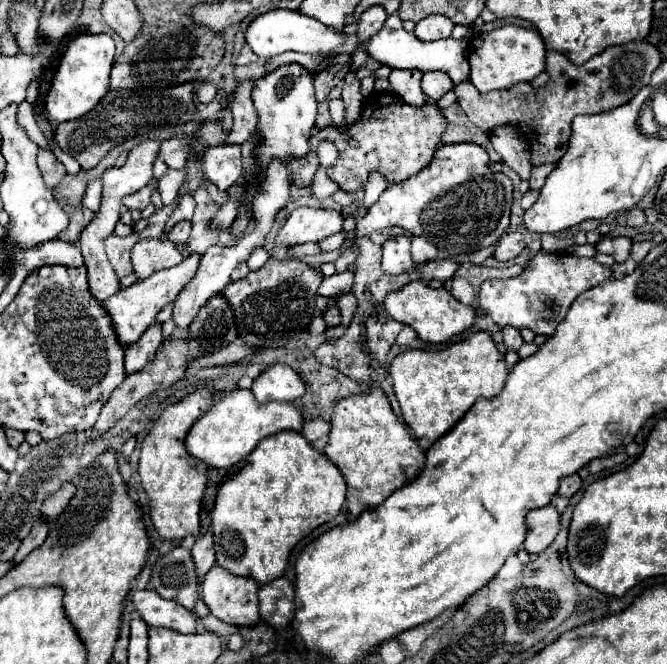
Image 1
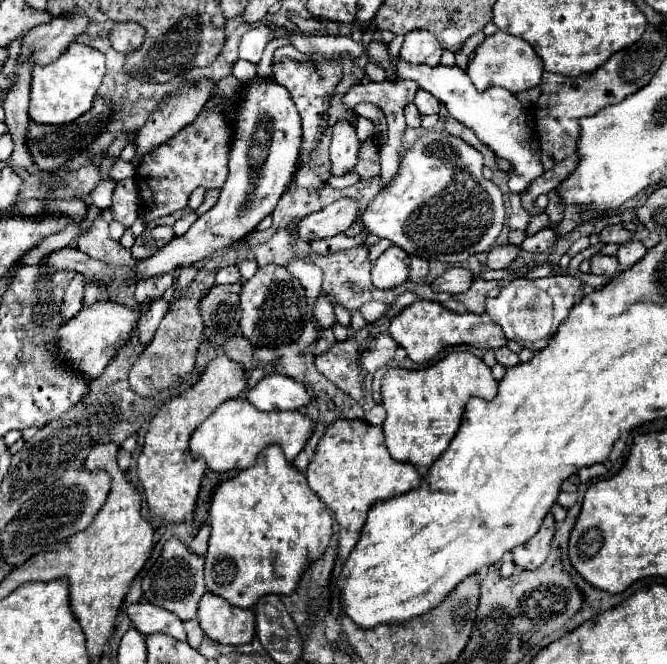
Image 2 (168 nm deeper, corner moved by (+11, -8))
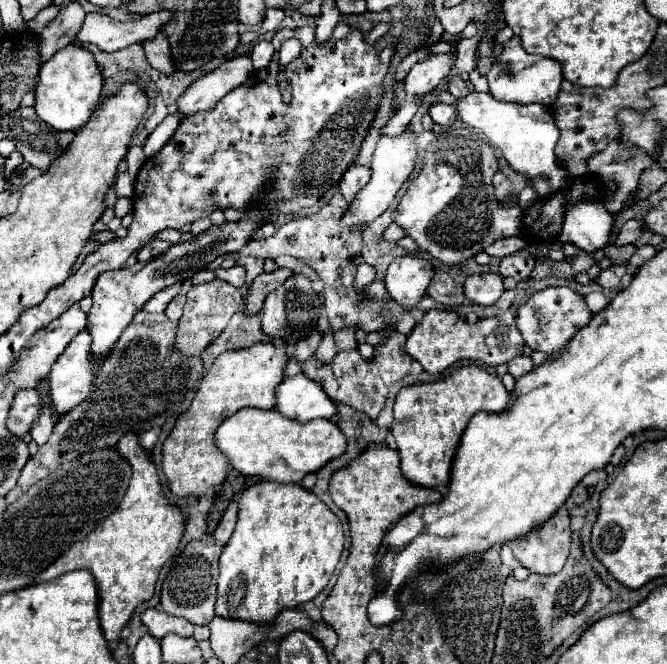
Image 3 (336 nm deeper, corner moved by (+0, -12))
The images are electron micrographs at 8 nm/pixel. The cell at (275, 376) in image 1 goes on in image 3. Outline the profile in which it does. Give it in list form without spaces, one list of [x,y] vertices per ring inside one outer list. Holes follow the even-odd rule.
[[[302,373],[286,377],[276,387],[276,401],[276,411],[302,423],[312,419],[332,419],[336,415],[336,405],[322,385]]]

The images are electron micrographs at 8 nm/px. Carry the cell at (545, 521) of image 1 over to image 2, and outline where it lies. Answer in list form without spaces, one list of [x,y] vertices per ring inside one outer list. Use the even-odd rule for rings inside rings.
[[[549,513],[543,519],[541,529],[525,545],[519,545],[513,549],[515,565],[521,569],[537,569],[549,553],[549,543],[553,539],[553,533],[555,533],[555,521],[553,521],[553,515]]]

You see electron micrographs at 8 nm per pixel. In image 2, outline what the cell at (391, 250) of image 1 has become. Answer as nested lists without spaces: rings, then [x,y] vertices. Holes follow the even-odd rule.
[[[391,245],[377,261],[373,261],[371,279],[373,285],[379,289],[393,289],[401,285],[409,277],[409,255],[401,249]]]

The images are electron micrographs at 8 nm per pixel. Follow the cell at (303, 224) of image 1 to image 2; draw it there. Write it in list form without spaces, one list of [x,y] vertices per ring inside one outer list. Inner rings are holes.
[[[339,199],[333,205],[311,213],[293,225],[293,233],[303,241],[317,241],[335,237],[357,219],[359,211],[351,199]]]

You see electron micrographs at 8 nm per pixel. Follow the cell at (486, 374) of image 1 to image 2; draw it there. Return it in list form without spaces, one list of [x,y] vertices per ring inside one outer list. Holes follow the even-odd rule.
[[[451,351],[435,365],[417,371],[401,367],[389,369],[381,381],[381,395],[387,411],[383,421],[385,445],[391,457],[413,465],[431,467],[457,433],[467,401],[471,397],[489,401],[495,393],[497,381],[491,375],[491,367],[469,351]]]

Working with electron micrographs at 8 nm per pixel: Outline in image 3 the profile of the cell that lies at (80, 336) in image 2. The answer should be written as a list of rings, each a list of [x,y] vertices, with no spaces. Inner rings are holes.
[[[82,331],[70,341],[50,371],[50,397],[58,415],[70,413],[88,397],[96,373],[98,367],[90,361],[90,335]]]

